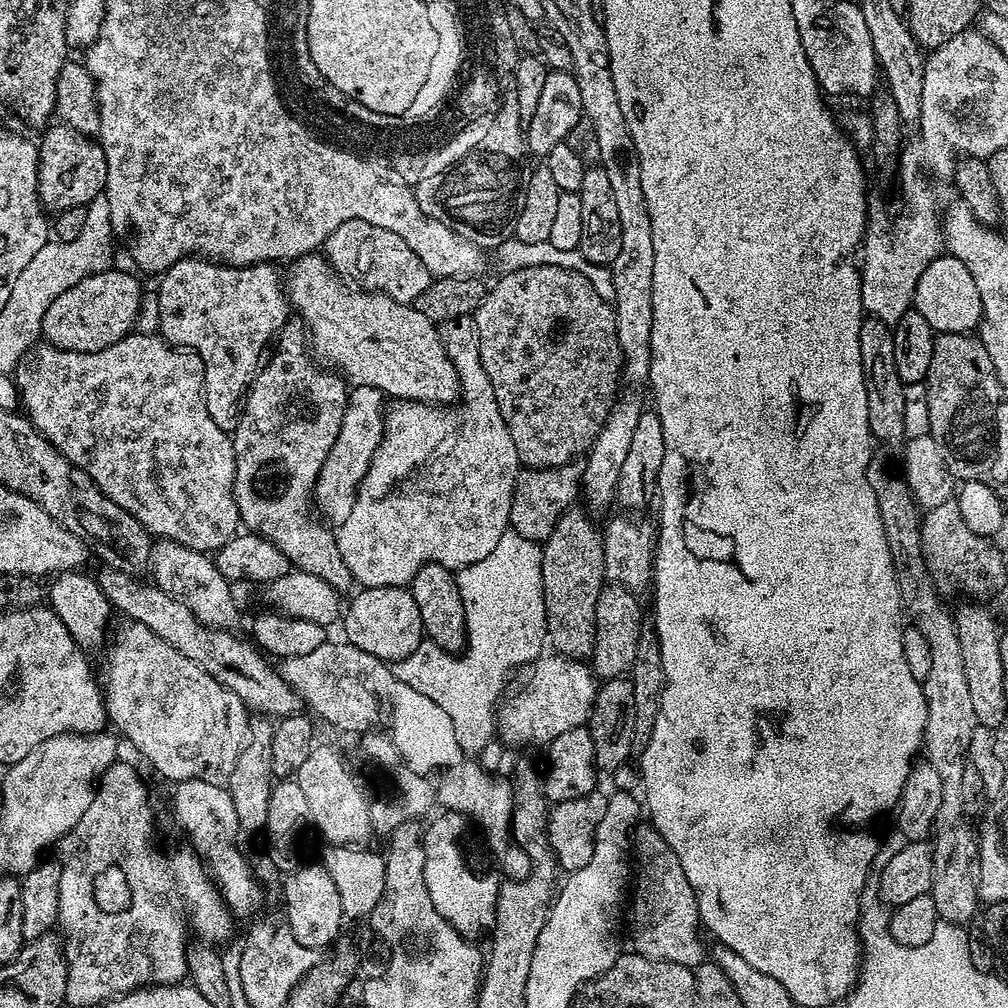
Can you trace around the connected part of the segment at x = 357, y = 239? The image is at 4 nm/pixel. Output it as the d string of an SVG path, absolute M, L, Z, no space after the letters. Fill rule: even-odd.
M342 222L334 234L326 237L322 252L341 277L351 278L365 289L394 298L394 302L415 305L434 279L426 262L422 262L422 258L418 258L418 254L414 254L414 250L410 250L410 246L406 246L398 234L394 234L394 230L386 230L386 226L374 226L374 222Z

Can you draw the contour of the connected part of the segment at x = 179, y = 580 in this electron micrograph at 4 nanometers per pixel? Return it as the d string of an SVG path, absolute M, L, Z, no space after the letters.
M157 539L150 572L151 575L156 575L156 587L170 594L170 598L182 602L182 606L186 606L186 610L190 610L198 622L211 628L239 629L240 608L232 597L233 585L221 574L215 559L209 553L186 548L173 540Z

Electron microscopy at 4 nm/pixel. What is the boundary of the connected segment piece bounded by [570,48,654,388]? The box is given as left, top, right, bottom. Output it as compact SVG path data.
M571 48L570 53L573 59L570 71L578 82L584 119L594 122L600 151L598 164L606 170L618 209L618 223L622 225L622 247L610 267L614 278L611 303L624 355L623 375L634 387L645 387L650 374L650 330L654 310L654 230L650 226L646 193L642 191L642 166L638 162L638 150L634 150L634 138L630 138L630 126L626 126L626 117L618 103L618 93L614 91L608 48Z

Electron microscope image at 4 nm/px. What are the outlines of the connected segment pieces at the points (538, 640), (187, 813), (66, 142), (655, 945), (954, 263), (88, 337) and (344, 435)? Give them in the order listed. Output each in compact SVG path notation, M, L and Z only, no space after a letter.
M506 531L502 534L502 538L498 538L498 546L494 546L494 550L490 550L490 554L486 554L486 558L482 558L482 562L474 562L470 566L459 569L456 572L456 581L458 582L458 590L462 594L462 606L466 614L466 647L462 654L453 654L447 652L442 646L431 642L422 642L414 650L414 654L410 654L404 660L397 660L394 664L394 671L399 680L406 682L406 686L410 686L414 690L418 690L418 694L426 694L426 698L430 698L434 702L438 702L438 706L442 706L442 710L446 710L452 715L454 722L454 730L462 741L462 747L465 753L478 754L493 739L494 729L496 727L496 709L506 692L506 685L509 683L510 677L517 670L524 667L525 664L532 663L545 651L546 648L546 614L544 613L544 591L542 590L542 548L537 541L530 538L522 538L522 534L514 531Z
M182 780L173 788L176 789L172 792L172 812L176 815L177 822L184 827L189 840L187 843L192 851L204 861L209 876L216 881L220 897L232 911L233 917L255 917L260 912L258 910L265 893L250 860L240 853L240 848L236 845L236 839L241 839L242 833L238 826L238 816L234 814L234 802L227 787L214 782Z
M52 122L39 133L38 139L38 198L49 213L55 214L71 208L82 208L98 194L103 193L106 182L106 156L95 139L83 136L78 130L59 122Z
M651 826L637 827L630 848L634 853L634 887L630 892L626 928L632 931L631 947L646 958L678 962L695 969L696 965L705 963L706 948L704 952L704 944L696 933L702 928L696 895L690 882L686 882L678 854L670 850L666 838Z
M941 254L922 272L915 286L913 307L938 334L941 332L969 333L975 331L983 319L981 295L978 293L977 283L970 275L970 270L967 270L958 258L947 254Z
M114 271L90 274L54 298L43 320L42 336L47 343L71 352L97 352L106 350L106 346L114 346L114 342L137 327L142 295L141 277Z
M355 386L349 391L338 438L334 438L334 446L330 446L330 454L326 454L326 462L322 462L322 470L316 479L314 508L329 525L338 526L350 518L350 510L354 510L356 501L356 487L384 437L385 419L386 397L383 392L374 386Z

